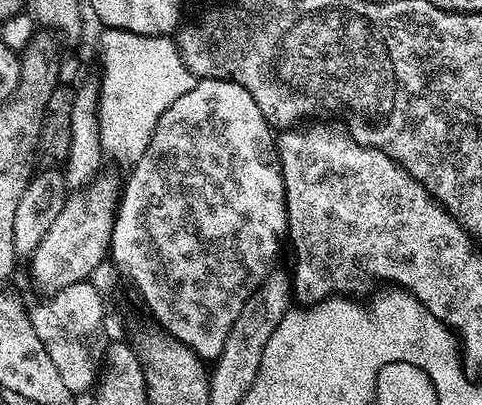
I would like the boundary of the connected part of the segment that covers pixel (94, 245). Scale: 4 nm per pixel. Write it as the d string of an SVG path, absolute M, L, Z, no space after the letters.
M98 174L82 190L74 190L62 201L56 222L48 226L48 234L40 238L34 255L29 257L30 276L34 284L43 292L43 297L53 297L68 286L89 281L96 266L107 259L114 215L118 213L120 184L110 176Z

